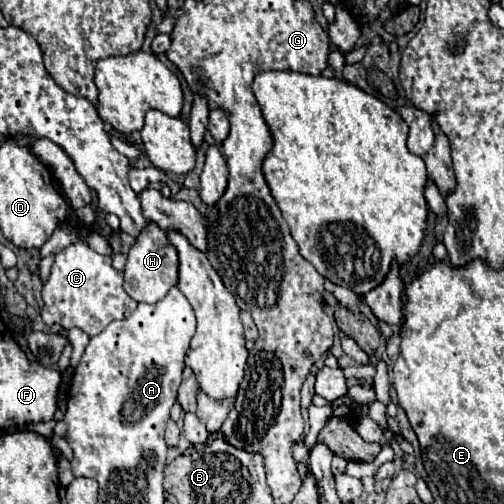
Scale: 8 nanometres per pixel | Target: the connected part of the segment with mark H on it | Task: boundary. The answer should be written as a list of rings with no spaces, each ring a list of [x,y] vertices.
[[[149,221],[145,229],[141,229],[141,233],[135,237],[135,243],[127,253],[125,291],[139,303],[157,303],[167,295],[167,291],[173,285],[177,285],[177,277],[179,277],[177,249],[169,241],[167,233],[157,223]]]

